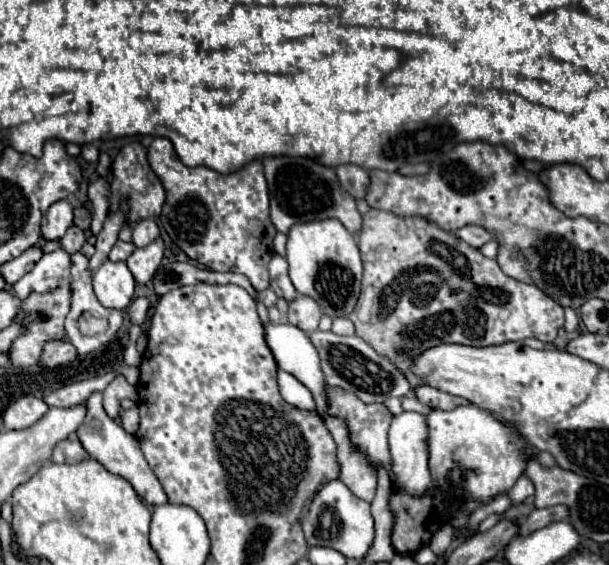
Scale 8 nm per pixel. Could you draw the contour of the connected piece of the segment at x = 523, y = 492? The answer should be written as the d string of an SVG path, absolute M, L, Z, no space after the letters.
M521 476L521 478L517 480L517 484L511 488L509 498L511 498L513 504L521 504L525 498L529 498L529 496L533 496L533 494L535 494L535 486L531 484L531 480L527 480L525 476Z

